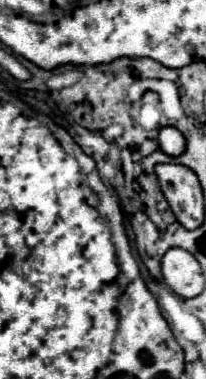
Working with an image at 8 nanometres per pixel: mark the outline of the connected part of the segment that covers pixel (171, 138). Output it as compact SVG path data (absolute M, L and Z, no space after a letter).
M171 126L161 128L157 142L159 142L159 148L169 156L181 156L185 152L185 138L177 128L171 128Z

